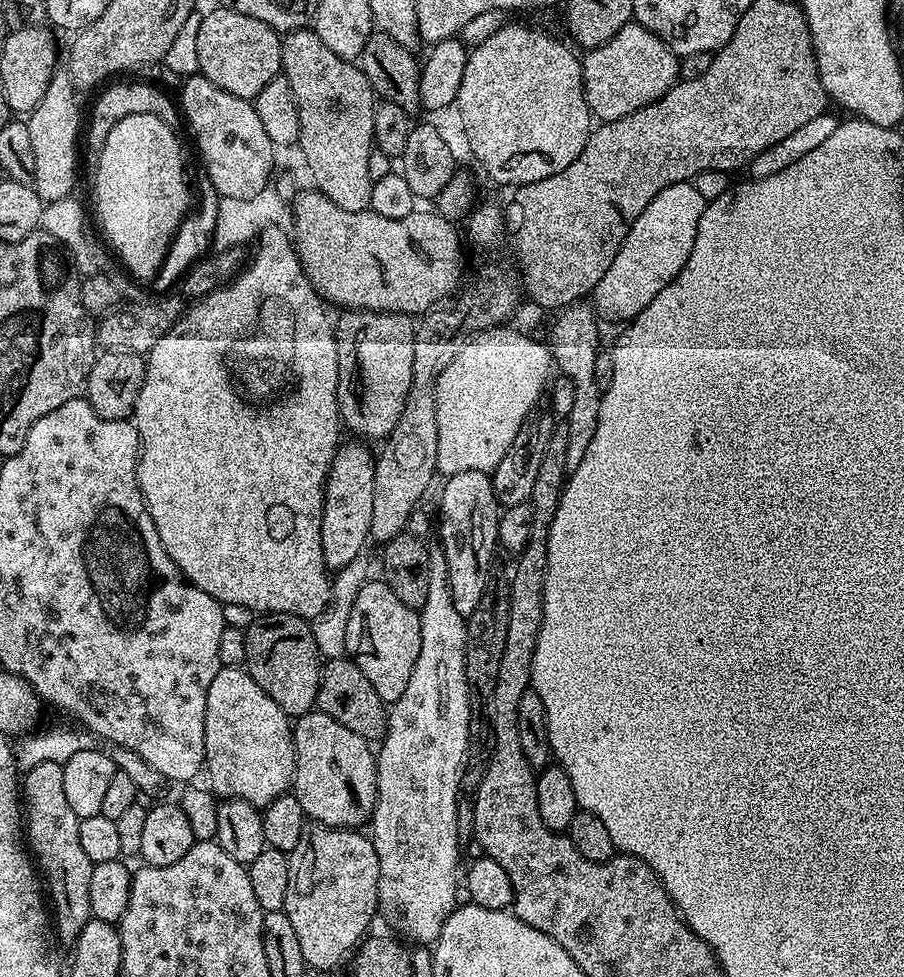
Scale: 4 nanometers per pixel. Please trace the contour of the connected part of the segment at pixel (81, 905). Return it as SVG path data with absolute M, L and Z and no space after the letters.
M42 762L22 776L22 812L26 817L26 844L34 857L35 867L46 885L50 912L54 917L54 932L64 940L75 942L82 926L93 919L90 906L90 874L93 864L82 850L78 838L80 820L70 810L62 783L64 766L58 762Z

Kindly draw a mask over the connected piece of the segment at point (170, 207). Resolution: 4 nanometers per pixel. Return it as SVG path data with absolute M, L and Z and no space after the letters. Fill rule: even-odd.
M130 114L130 118L122 118L122 122L106 134L106 142L98 149L96 212L100 215L100 228L136 280L152 282L159 274L172 237L190 211L188 184L184 181L184 156L176 135L174 129L166 126L162 118L154 118L154 114Z

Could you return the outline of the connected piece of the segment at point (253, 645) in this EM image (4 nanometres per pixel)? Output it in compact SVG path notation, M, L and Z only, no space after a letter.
M270 612L257 615L250 627L244 629L244 637L246 638L246 658L243 667L250 674L250 678L254 678L254 682L258 682L258 686L262 686L262 690L266 690L266 694L270 694L274 702L278 702L278 706L289 718L313 711L316 708L322 667L322 657L315 644L313 625L301 616L295 616L289 612Z

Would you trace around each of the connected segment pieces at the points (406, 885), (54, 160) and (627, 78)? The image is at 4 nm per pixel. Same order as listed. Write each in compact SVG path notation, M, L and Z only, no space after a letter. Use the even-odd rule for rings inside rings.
M438 542L432 544L427 547L430 562L429 593L418 614L418 660L410 674L405 693L389 709L387 734L377 751L376 806L370 821L370 839L378 855L381 911L385 911L418 944L435 943L446 920L457 907L454 894L458 883L456 876L460 852L458 790L462 788L460 776L466 762L466 750L470 746L468 732L472 719L465 674L467 619L454 607L445 550Z
M58 70L52 76L46 93L32 109L26 123L34 151L35 170L32 185L40 200L48 203L73 195L76 184L78 152L76 138L82 130L82 116L76 102L76 87L67 71Z
M634 20L583 57L583 88L589 112L608 123L660 99L679 81L679 57L667 41Z

